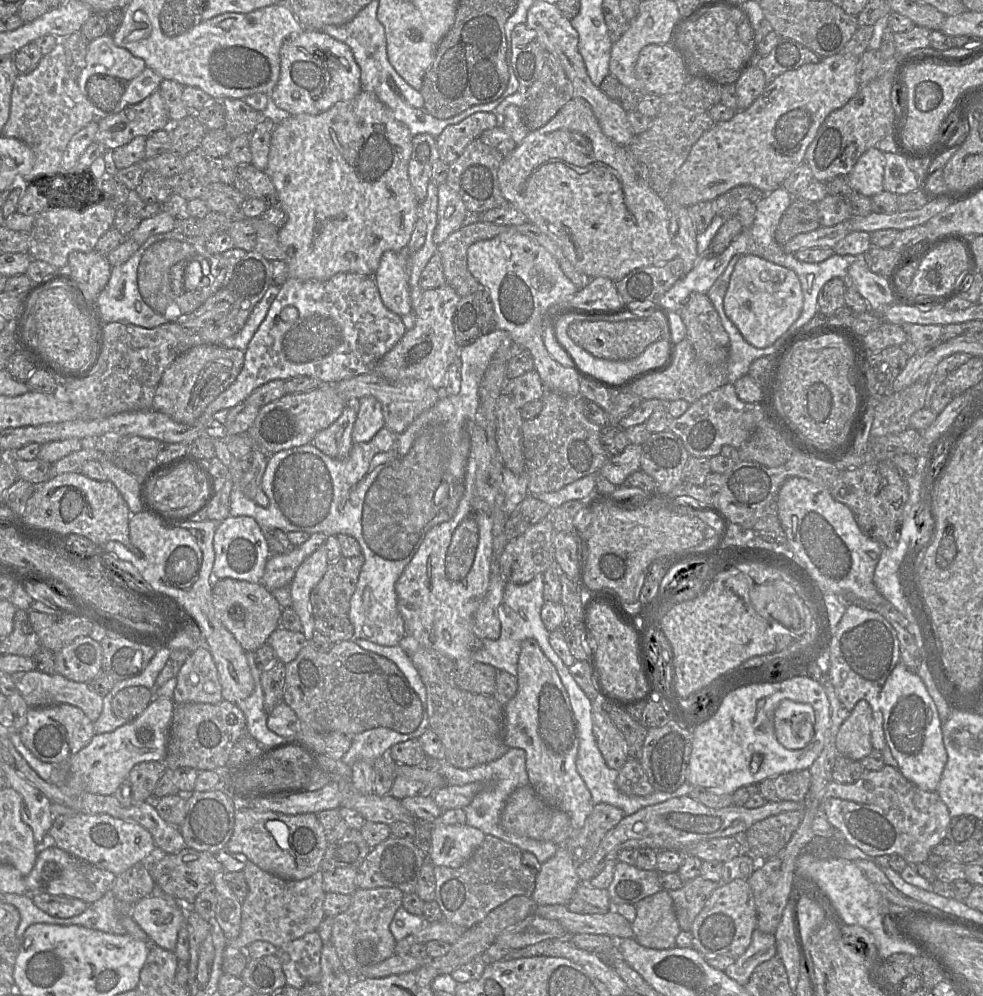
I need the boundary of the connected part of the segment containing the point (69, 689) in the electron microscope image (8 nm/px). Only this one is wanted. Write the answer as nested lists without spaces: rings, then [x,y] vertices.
[[[38,670],[17,672],[11,677],[29,708],[70,704],[80,708],[93,723],[102,712],[103,697],[92,691],[87,683]]]

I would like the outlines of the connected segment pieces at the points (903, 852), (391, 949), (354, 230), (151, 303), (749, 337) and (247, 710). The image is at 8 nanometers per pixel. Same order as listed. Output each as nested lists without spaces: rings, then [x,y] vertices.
[[[888,765],[879,771],[865,771],[854,783],[831,781],[825,788],[820,809],[826,813],[840,841],[858,847],[870,857],[897,854],[909,865],[926,863],[930,850],[942,840],[951,821],[948,808],[936,791],[921,790],[908,781],[898,768]]]
[[[358,888],[352,894],[349,908],[333,918],[331,943],[344,969],[353,979],[360,978],[362,969],[395,954],[396,940],[390,931],[390,923],[397,909],[402,906],[403,896],[404,893],[397,888]]]
[[[361,91],[350,100],[338,102],[318,115],[289,115],[275,126],[271,136],[265,172],[277,191],[278,206],[287,216],[285,225],[279,229],[279,242],[284,249],[289,278],[326,281],[338,273],[345,272],[374,276],[385,251],[399,252],[403,248],[407,248],[415,223],[420,217],[420,204],[416,199],[408,176],[412,139],[413,136],[407,126],[398,121],[394,113],[374,93],[368,91]]]
[[[170,231],[149,237],[125,263],[112,267],[109,281],[99,294],[93,311],[103,326],[110,322],[130,323],[147,329],[165,323],[179,323],[194,313],[225,281],[247,253],[232,248],[212,254],[205,248],[208,239]]]
[[[742,255],[740,257],[730,277],[730,283],[724,297],[724,310],[727,317],[749,344],[759,349],[773,345],[798,319],[802,308],[801,283],[793,270],[756,255]]]
[[[247,652],[247,661],[254,679],[254,690],[249,697],[236,703],[246,718],[246,734],[262,747],[290,742],[289,737],[277,735],[267,727],[268,714],[264,710],[264,694],[260,681],[262,670],[255,662],[255,652]]]

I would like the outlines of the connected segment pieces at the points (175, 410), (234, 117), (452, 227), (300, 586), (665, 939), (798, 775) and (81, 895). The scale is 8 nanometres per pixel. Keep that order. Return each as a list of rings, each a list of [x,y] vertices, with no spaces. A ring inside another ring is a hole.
[[[199,345],[177,357],[164,371],[157,386],[152,410],[164,413],[178,423],[193,425],[207,406],[237,378],[244,352],[223,345]]]
[[[243,99],[218,101],[222,101],[225,108],[224,129],[232,139],[251,134],[255,127],[266,119],[263,112],[251,108]]]
[[[446,182],[438,185],[437,226],[433,242],[441,244],[447,237],[463,227],[468,210],[461,196]]]
[[[324,543],[301,563],[290,583],[291,606],[301,620],[302,632],[307,641],[312,639],[315,630],[310,594],[323,577],[327,566],[328,558]]]
[[[661,890],[634,905],[636,917],[631,924],[637,943],[657,950],[674,947],[681,929],[669,892]]]
[[[809,769],[792,771],[763,780],[759,793],[767,802],[804,801],[811,785]]]
[[[49,833],[42,843],[38,844],[38,855],[31,873],[24,878],[27,894],[50,894],[76,898],[88,906],[111,891],[116,875],[94,866],[55,846]]]

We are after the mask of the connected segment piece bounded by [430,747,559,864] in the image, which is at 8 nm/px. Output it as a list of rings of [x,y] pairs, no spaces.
[[[509,748],[507,753],[499,759],[471,768],[457,768],[447,761],[439,761],[436,762],[436,768],[430,769],[435,769],[441,774],[445,778],[447,785],[465,785],[472,782],[486,783],[487,787],[478,793],[468,806],[463,808],[466,813],[465,824],[481,830],[485,835],[493,835],[516,845],[522,851],[534,854],[541,864],[555,855],[559,845],[551,841],[540,841],[508,833],[500,824],[500,816],[509,796],[517,788],[529,784],[526,770],[526,753],[523,749]]]

